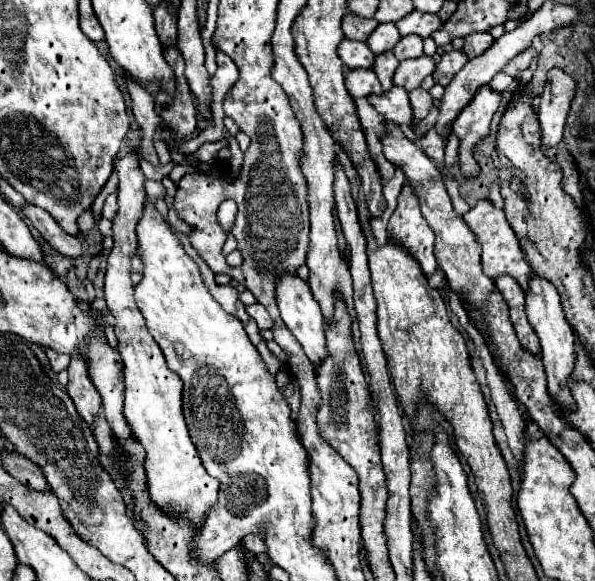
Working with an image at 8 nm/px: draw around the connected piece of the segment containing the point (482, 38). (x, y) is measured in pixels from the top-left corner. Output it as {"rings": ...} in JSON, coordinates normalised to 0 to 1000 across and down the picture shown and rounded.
{"rings":[[[795,57],[795,60],[785,60],[785,64],[782,64],[778,88],[785,91],[788,102],[795,102],[795,98],[812,95],[829,74],[832,74],[829,60],[822,60],[822,57]]]}

